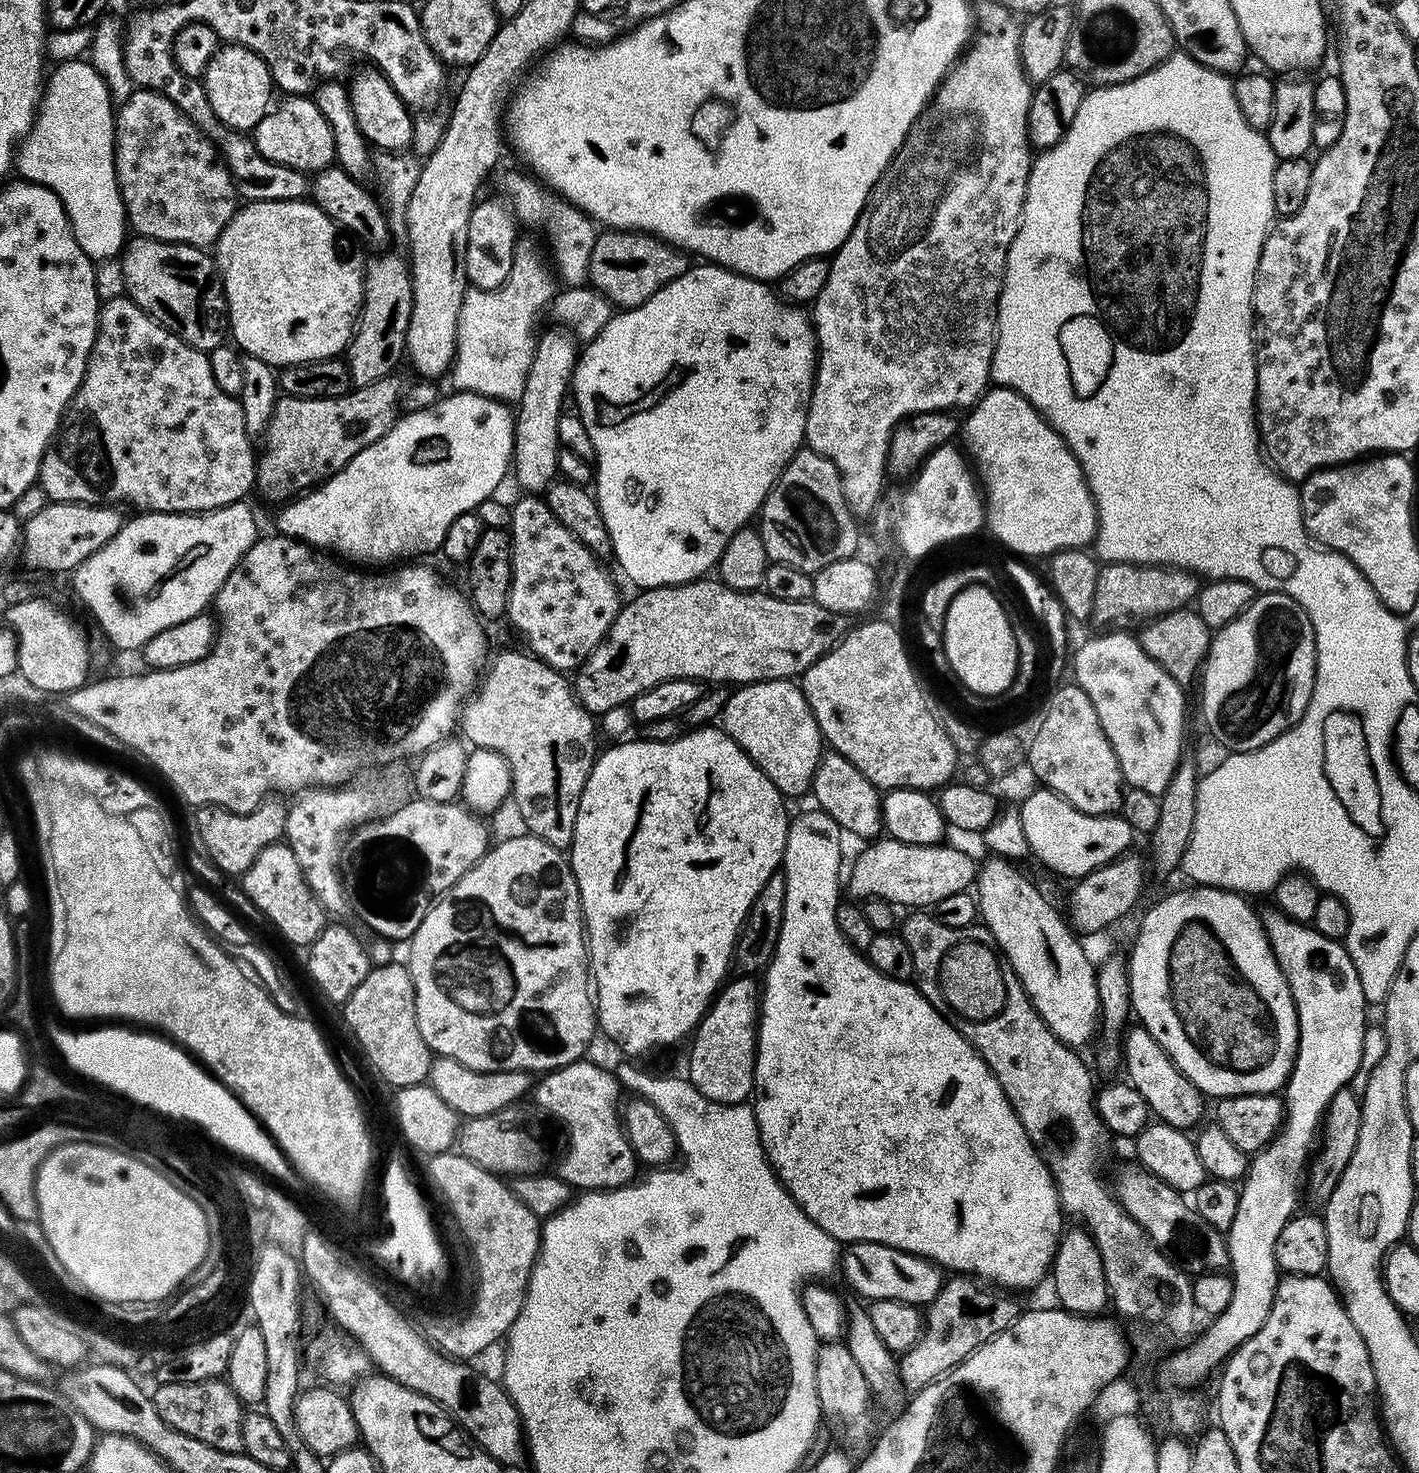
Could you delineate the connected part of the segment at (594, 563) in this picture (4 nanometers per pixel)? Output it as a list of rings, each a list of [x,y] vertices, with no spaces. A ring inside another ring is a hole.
[[[524,494],[521,495],[521,497],[521,500],[518,501],[517,504],[513,503],[511,505],[512,521],[507,527],[508,534],[512,537],[512,581],[510,582],[510,598],[508,599],[506,620],[509,620],[509,622],[520,631],[520,636],[524,639],[525,644],[523,647],[527,649],[531,655],[535,656],[542,663],[549,664],[554,671],[563,674],[572,674],[584,665],[588,655],[604,641],[604,635],[610,630],[614,618],[618,615],[622,607],[620,592],[616,589],[616,584],[612,581],[611,574],[600,565],[603,564],[601,557],[589,550],[566,525],[562,522],[558,522],[558,518],[554,518],[554,514],[550,510],[547,499],[541,498],[536,494]]]

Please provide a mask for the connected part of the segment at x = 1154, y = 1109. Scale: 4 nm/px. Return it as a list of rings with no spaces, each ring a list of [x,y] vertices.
[[[1129,1027],[1122,1036],[1122,1068],[1128,1071],[1127,1083],[1142,1094],[1151,1115],[1157,1121],[1178,1129],[1195,1129],[1204,1116],[1204,1093],[1194,1086],[1194,1082],[1190,1082],[1190,1078],[1186,1078],[1186,1074],[1182,1074],[1182,1070],[1168,1057],[1166,1050],[1162,1050],[1162,1046],[1144,1027],[1135,1027]]]

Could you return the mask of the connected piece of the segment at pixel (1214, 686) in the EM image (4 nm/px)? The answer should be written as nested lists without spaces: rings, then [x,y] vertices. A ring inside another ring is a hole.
[[[1281,592],[1257,595],[1252,605],[1242,610],[1234,622],[1219,629],[1208,645],[1208,659],[1204,662],[1202,679],[1199,681],[1204,728],[1208,734],[1218,738],[1229,753],[1258,750],[1299,722],[1315,681],[1316,635],[1306,610],[1302,610],[1294,598]]]

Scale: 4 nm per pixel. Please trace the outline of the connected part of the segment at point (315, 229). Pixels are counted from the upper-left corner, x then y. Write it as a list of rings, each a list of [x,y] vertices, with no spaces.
[[[307,199],[303,200],[291,200],[290,202],[258,202],[257,200],[253,200],[251,202],[245,203],[243,206],[237,207],[236,212],[232,215],[232,221],[228,223],[226,226],[226,230],[220,236],[220,239],[216,241],[214,245],[214,259],[216,261],[216,267],[218,269],[219,275],[224,276],[224,288],[222,284],[222,296],[228,299],[228,320],[226,316],[226,324],[230,329],[230,336],[232,336],[236,341],[234,341],[235,347],[239,349],[241,353],[253,356],[254,358],[262,359],[271,366],[285,366],[292,364],[306,364],[310,363],[314,360],[329,360],[332,357],[339,357],[341,353],[347,349],[348,345],[352,342],[353,333],[356,331],[357,325],[357,313],[359,313],[361,304],[364,303],[364,271],[366,267],[365,257],[360,257],[361,249],[357,247],[355,243],[351,239],[340,241],[340,236],[342,237],[341,229],[333,222],[333,220],[324,213],[320,207],[314,202],[309,202]]]

